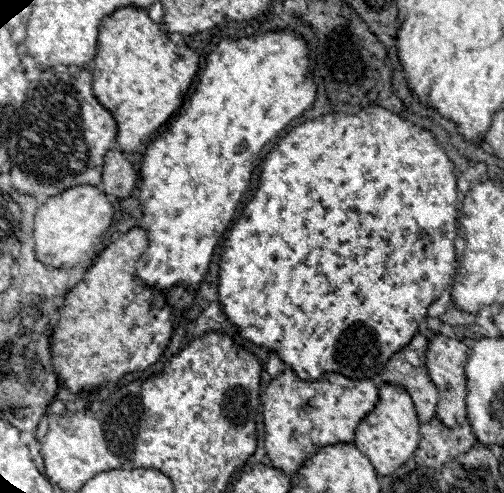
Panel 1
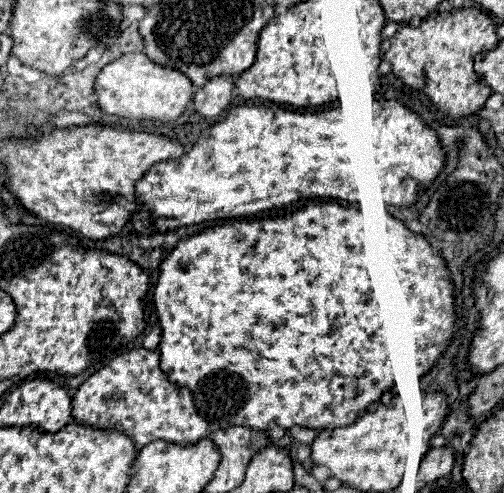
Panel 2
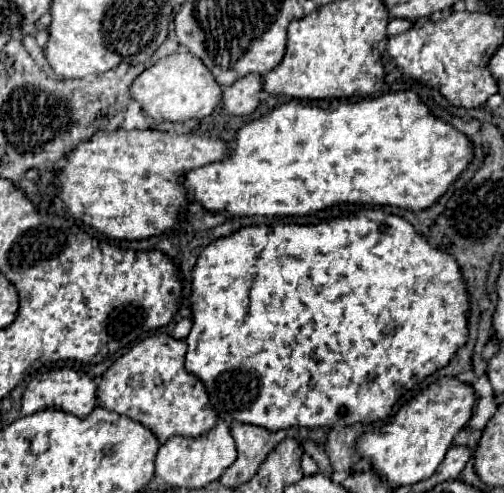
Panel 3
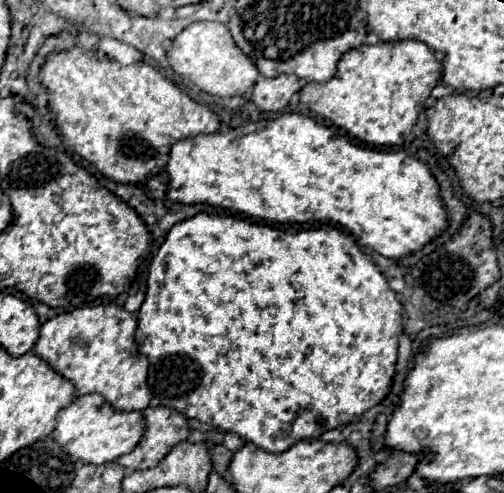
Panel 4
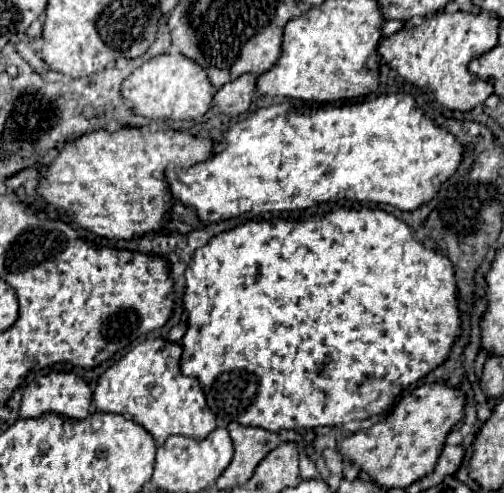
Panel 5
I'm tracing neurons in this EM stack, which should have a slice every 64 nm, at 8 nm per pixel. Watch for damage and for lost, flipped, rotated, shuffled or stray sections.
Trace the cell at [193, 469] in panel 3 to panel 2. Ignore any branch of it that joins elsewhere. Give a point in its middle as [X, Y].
[167, 475]

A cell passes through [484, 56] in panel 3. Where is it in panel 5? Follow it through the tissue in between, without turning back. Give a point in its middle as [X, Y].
[435, 55]

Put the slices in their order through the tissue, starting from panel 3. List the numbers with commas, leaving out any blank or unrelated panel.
3, 5, 1, 2, 4

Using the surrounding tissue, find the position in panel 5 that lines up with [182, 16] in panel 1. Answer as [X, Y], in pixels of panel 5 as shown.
[394, 52]

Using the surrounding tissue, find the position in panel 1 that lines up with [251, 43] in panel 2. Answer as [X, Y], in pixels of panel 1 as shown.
[95, 115]

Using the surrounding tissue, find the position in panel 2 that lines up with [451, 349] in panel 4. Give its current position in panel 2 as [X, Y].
[492, 267]

